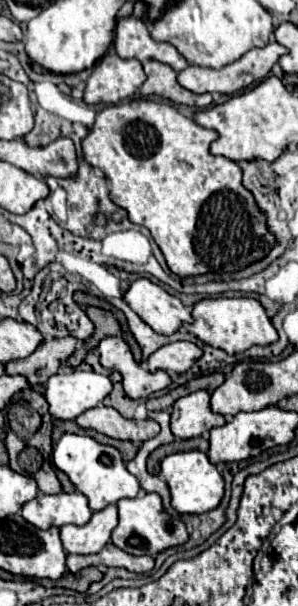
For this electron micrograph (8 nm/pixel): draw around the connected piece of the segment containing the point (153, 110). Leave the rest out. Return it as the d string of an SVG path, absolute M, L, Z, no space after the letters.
M130 100L100 110L82 140L84 160L90 166L100 168L112 184L112 202L124 208L134 224L142 224L150 230L168 268L178 276L234 272L260 260L276 244L274 234L266 228L266 216L254 204L252 194L242 186L240 166L228 158L210 154L210 142L216 138L218 134L214 130L198 126L192 118L178 114L170 104Z

